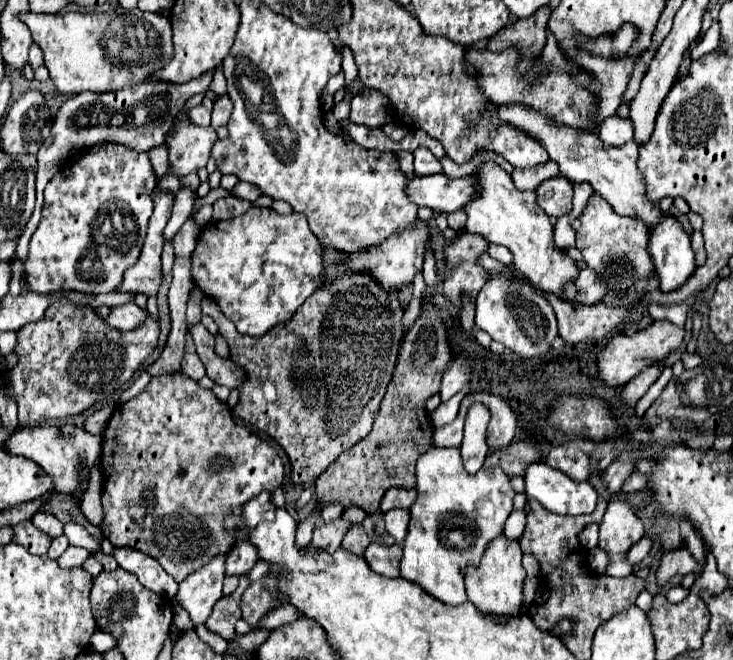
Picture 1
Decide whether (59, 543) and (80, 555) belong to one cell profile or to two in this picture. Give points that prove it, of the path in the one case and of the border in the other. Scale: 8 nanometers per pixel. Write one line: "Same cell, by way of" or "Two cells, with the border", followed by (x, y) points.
Two cells, with the border (57, 561), (57, 558), (59, 558), (59, 556), (62, 556), (63, 552), (65, 552), (65, 550), (70, 545)

